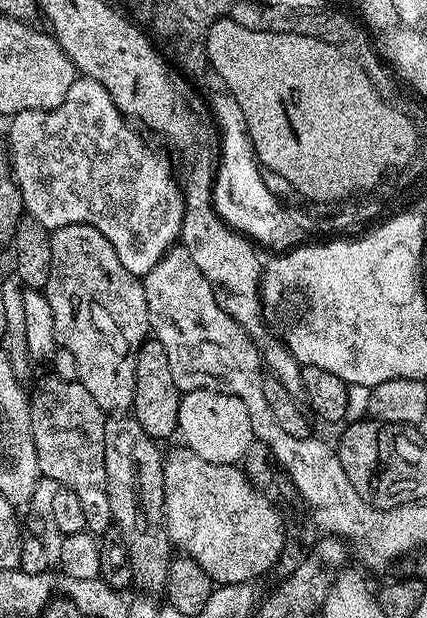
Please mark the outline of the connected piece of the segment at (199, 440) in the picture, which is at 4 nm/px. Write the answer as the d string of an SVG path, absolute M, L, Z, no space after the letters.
M206 388L182 395L177 432L185 439L182 440L184 447L199 454L199 458L207 458L207 462L216 464L237 464L244 461L247 446L251 446L254 440L247 406L243 406L239 398Z

